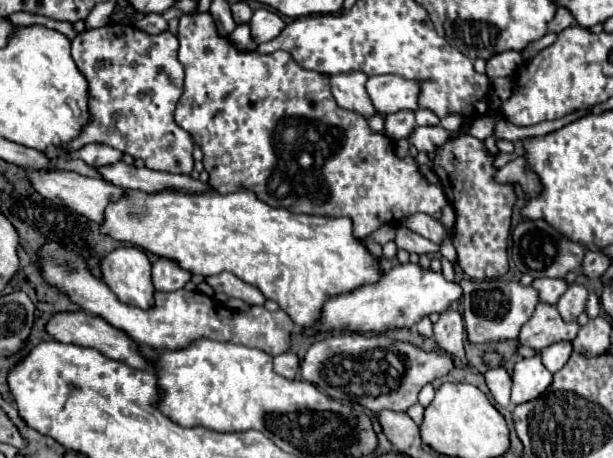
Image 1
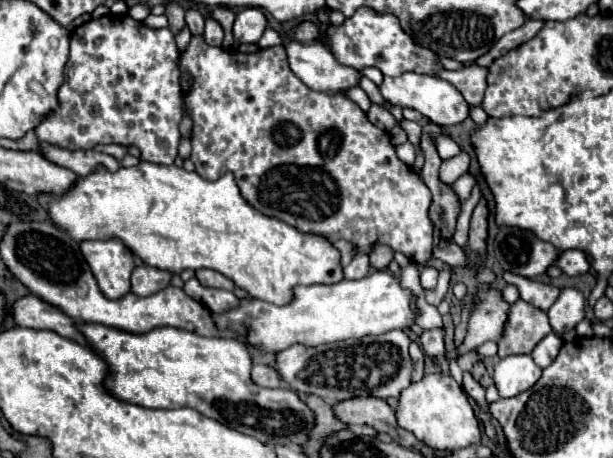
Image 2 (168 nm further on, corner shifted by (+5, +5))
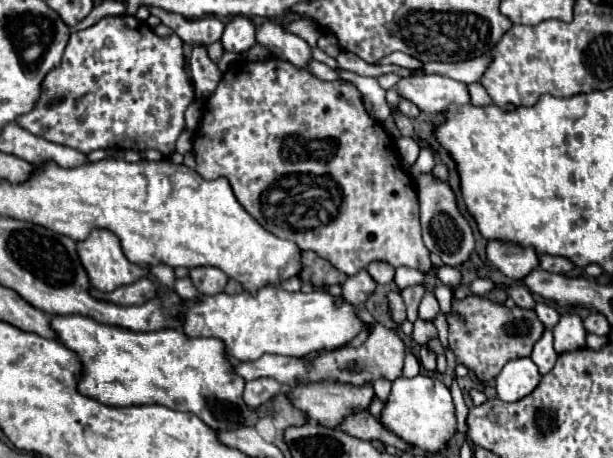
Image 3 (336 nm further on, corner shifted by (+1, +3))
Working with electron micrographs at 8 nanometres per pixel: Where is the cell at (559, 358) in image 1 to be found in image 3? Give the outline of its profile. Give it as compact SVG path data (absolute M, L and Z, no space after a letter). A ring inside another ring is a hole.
M544 330L542 338L534 344L530 358L538 366L540 374L548 374L554 368L558 354L554 352L554 346L552 346L552 330Z

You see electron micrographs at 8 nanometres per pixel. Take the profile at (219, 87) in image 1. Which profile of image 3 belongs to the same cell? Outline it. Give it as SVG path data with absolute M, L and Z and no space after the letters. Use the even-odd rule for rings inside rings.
M268 58L264 62L246 62L238 68L230 68L228 72L224 72L214 94L206 100L204 118L202 118L202 124L194 136L194 156L196 156L194 170L204 180L216 180L216 178L224 176L230 182L236 200L270 234L284 238L284 240L292 240L300 250L316 252L324 260L330 260L330 264L334 264L334 268L338 268L346 276L354 276L356 272L364 270L370 262L388 262L394 268L408 266L408 268L416 268L420 272L428 272L428 268L432 266L432 262L428 258L430 252L424 246L422 232L420 232L416 184L408 176L408 172L402 168L402 164L398 162L392 138L384 132L384 128L374 118L368 116L368 112L362 104L362 94L358 92L358 88L354 88L354 84L350 84L346 80L326 82L326 80L316 78L306 68L294 68L294 64L290 64L286 60L278 60L278 58Z

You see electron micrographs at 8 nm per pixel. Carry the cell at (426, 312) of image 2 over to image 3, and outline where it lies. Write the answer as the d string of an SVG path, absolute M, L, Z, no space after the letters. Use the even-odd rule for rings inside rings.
M416 320L414 322L414 332L412 332L412 340L418 344L424 344L430 336L436 336L436 328L430 322L424 320Z

